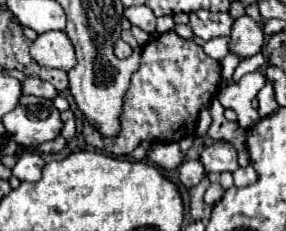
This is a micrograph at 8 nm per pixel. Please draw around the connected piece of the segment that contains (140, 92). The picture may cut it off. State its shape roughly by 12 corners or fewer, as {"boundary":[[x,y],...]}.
{"boundary":[[175,31],[149,41],[121,131],[83,137],[113,155],[195,133],[221,63]]}

